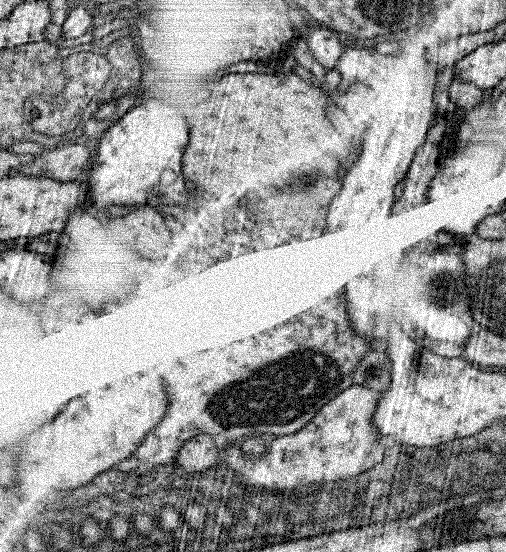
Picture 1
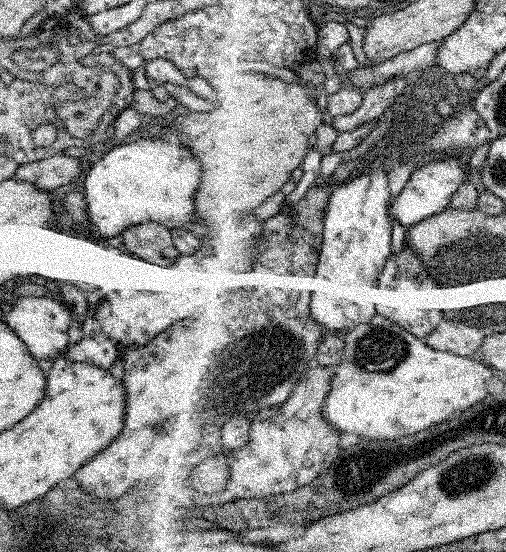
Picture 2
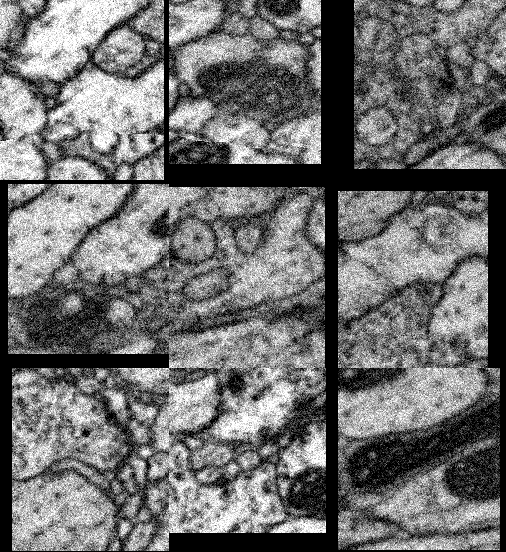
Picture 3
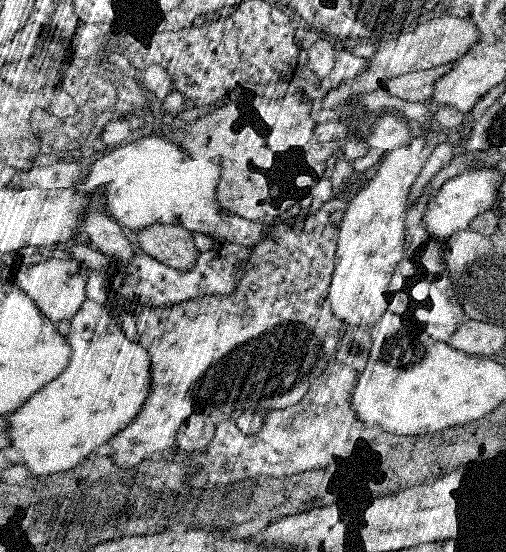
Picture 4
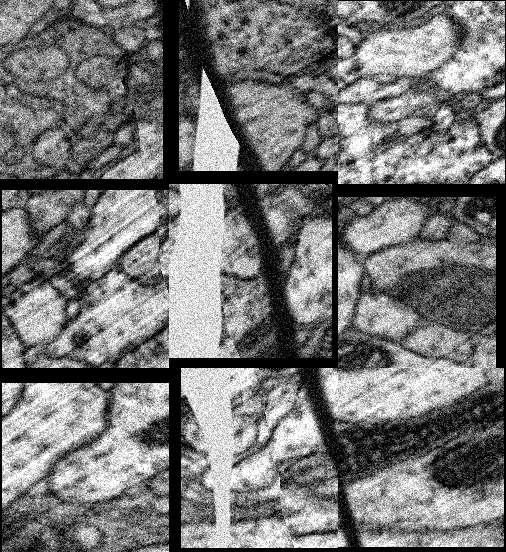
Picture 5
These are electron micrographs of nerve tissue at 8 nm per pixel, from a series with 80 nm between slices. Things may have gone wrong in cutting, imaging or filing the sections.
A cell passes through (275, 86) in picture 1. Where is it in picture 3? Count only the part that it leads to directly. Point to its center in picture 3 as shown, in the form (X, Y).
(53, 531)

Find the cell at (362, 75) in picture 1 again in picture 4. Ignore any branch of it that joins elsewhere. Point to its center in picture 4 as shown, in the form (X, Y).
(348, 66)

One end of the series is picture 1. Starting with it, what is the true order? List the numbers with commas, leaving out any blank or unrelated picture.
1, 4, 2, 5, 3

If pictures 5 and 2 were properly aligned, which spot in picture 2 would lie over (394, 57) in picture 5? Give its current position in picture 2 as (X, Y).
(380, 40)

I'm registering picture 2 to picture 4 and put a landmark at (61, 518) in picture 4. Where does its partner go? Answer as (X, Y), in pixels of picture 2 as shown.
(45, 543)

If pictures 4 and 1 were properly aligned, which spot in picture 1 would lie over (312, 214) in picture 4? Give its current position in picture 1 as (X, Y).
(294, 188)

